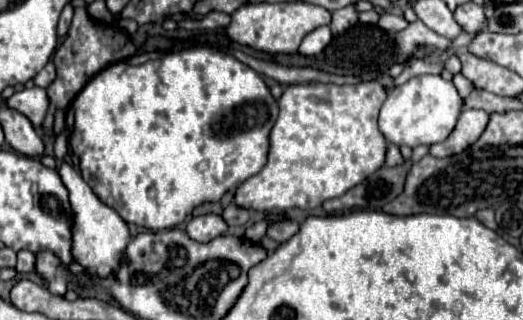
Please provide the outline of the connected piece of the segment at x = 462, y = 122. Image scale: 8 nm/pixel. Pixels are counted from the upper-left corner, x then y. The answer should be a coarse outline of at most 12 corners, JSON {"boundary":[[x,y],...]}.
{"boundary":[[463,110],[449,138],[429,148],[437,158],[463,152],[483,134],[489,114]]}

